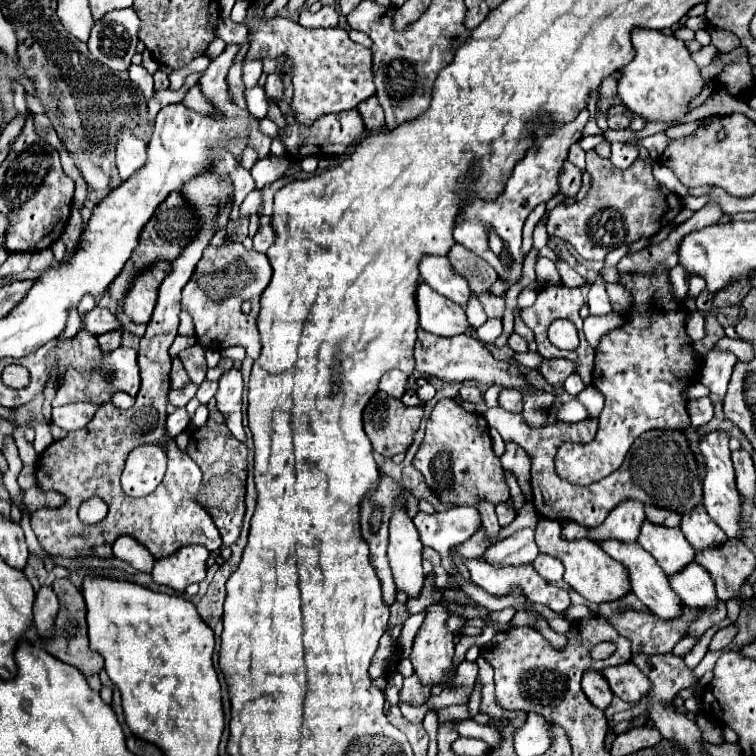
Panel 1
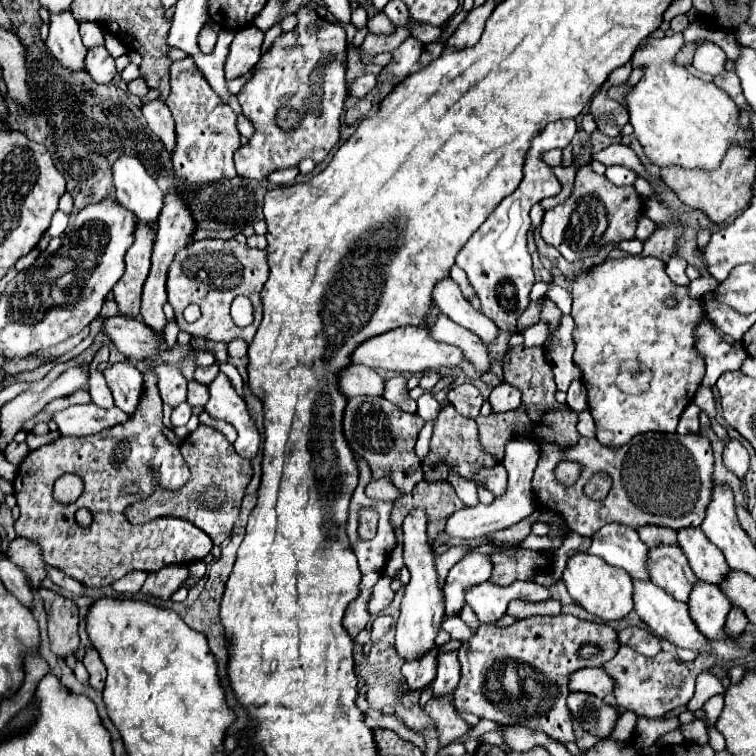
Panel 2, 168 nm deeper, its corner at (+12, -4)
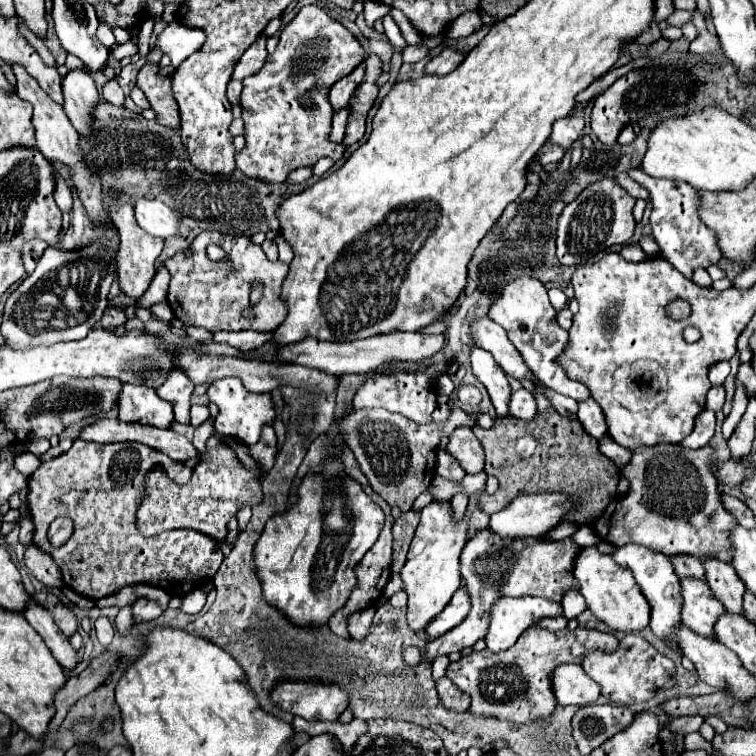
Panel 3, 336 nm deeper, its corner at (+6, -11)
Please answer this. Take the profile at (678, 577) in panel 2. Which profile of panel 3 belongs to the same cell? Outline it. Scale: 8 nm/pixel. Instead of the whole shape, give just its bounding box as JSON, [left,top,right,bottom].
[680,577,726,637]

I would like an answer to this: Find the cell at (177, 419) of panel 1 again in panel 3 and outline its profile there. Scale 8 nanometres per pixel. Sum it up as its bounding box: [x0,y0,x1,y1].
[190,405,208,427]

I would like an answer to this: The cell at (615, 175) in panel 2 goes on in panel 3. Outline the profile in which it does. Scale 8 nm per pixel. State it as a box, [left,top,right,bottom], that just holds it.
[628,169,720,279]

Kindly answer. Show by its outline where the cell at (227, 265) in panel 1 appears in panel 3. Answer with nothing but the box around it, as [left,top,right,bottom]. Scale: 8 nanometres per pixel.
[166,231,288,333]

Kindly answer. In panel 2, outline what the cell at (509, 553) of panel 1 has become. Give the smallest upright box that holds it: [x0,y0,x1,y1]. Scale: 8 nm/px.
[444,554,492,618]

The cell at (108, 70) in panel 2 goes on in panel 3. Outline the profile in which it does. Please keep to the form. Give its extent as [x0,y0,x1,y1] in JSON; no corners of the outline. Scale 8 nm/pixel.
[102,79,124,105]

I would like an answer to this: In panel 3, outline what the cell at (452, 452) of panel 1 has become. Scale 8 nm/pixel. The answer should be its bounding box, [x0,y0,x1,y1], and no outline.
[446,427,484,473]

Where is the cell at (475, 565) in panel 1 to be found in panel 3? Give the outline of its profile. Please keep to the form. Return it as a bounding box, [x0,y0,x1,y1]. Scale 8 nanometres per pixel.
[486,597,562,651]

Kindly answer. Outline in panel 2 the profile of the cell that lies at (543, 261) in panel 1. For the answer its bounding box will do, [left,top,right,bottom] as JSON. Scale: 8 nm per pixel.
[546,284,572,314]

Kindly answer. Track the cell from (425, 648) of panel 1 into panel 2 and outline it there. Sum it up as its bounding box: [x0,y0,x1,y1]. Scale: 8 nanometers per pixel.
[396,508,444,660]

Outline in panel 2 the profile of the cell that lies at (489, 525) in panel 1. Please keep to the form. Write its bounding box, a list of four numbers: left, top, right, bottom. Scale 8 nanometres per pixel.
[448,476,478,506]

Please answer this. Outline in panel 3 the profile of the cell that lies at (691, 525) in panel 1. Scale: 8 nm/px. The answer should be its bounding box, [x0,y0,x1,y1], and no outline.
[700,555,746,613]

